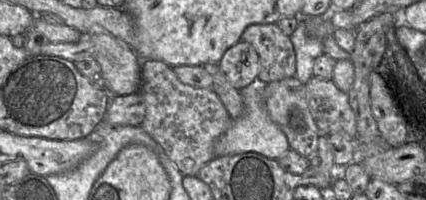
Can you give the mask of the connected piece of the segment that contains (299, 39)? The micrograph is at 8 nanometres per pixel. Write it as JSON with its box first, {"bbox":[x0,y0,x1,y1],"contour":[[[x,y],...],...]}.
{"bbox":[290,21,324,85],"contour":[[[301,21],[290,36],[296,55],[296,73],[297,78],[302,84],[306,85],[313,77],[313,65],[317,57],[324,54],[324,47],[321,40],[310,37],[301,24]]]}

